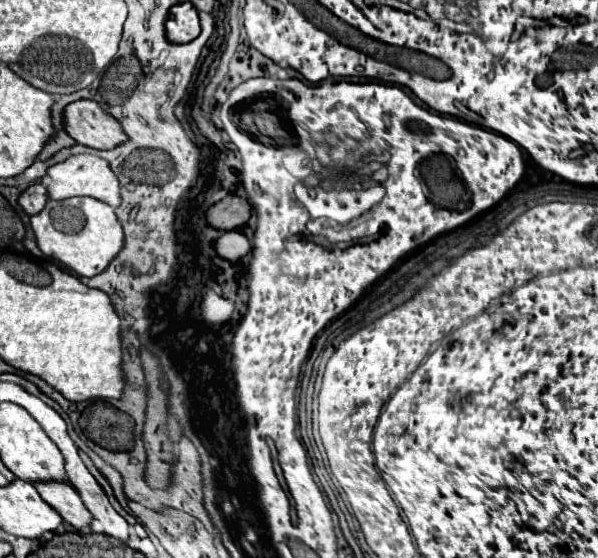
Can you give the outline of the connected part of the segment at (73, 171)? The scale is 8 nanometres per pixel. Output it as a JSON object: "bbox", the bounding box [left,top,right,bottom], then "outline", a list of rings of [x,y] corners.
{"bbox":[47,154,121,208],"outline":[[[93,154],[71,156],[69,160],[51,166],[47,176],[49,176],[47,190],[49,190],[51,200],[65,200],[65,198],[73,198],[73,196],[91,196],[91,198],[97,198],[97,200],[113,206],[113,208],[117,208],[121,204],[119,180],[117,180],[115,172],[111,170],[109,162],[99,156],[93,156]]]}

